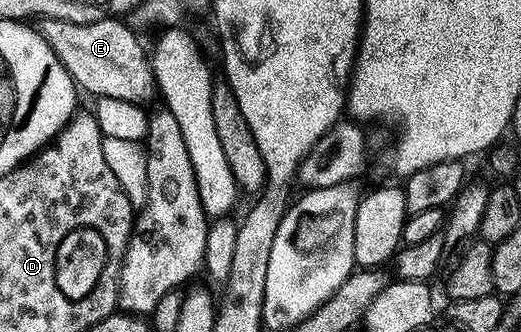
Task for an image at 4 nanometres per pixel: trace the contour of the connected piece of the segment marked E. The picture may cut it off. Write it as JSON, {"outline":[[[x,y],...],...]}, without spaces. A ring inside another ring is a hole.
{"outline":[[[106,16],[99,21],[83,25],[61,19],[41,19],[35,27],[40,36],[51,46],[53,53],[63,62],[64,68],[71,74],[74,83],[84,93],[87,91],[95,98],[109,97],[143,106],[157,94],[152,61],[136,34],[122,22],[124,22],[122,19],[115,16]]]}

